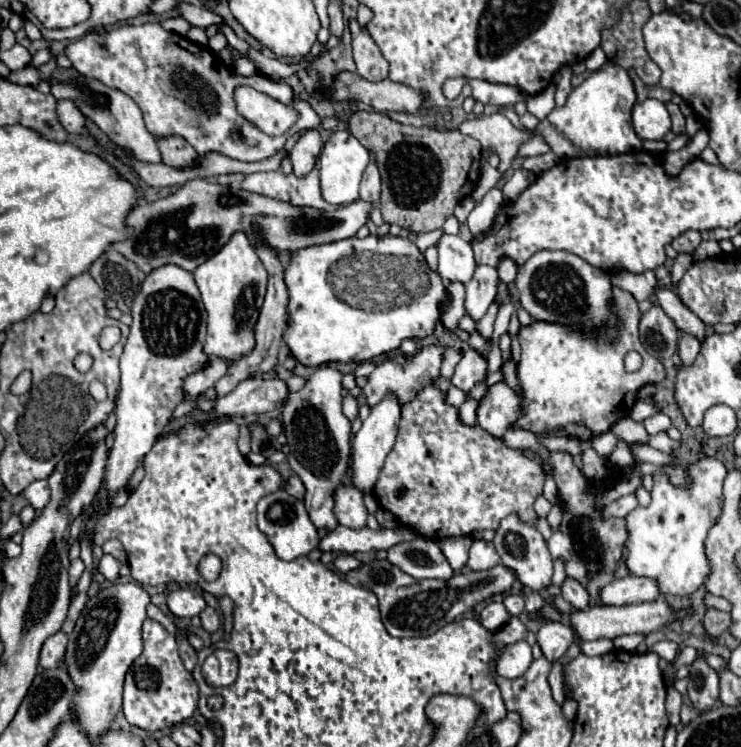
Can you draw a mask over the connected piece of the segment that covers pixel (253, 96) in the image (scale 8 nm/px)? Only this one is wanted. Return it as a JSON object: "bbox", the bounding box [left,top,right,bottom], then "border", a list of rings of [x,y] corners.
{"bbox":[236,87,298,135],"border":[[[250,87],[236,89],[236,105],[238,105],[238,111],[248,121],[252,121],[256,127],[260,127],[268,135],[286,133],[298,117],[298,113],[292,107],[282,105]]]}

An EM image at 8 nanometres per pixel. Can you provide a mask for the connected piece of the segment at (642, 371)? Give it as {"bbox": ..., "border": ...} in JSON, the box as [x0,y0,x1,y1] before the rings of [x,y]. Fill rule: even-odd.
{"bbox":[516,287,664,439],"border":[[[614,287],[612,301],[622,319],[620,341],[616,343],[608,343],[600,335],[586,335],[564,325],[548,325],[544,321],[534,321],[530,327],[520,329],[518,339],[522,357],[518,363],[518,379],[524,389],[524,417],[518,419],[516,425],[536,435],[544,429],[558,429],[560,433],[578,439],[590,439],[608,431],[620,417],[628,415],[642,385],[664,379],[662,363],[648,355],[638,339],[640,313],[636,299]],[[628,351],[638,351],[642,355],[642,367],[634,373],[624,367],[624,355]]]}

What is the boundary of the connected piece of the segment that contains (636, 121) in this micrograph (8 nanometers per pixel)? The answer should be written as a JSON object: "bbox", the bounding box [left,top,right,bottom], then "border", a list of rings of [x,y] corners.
{"bbox":[632,99,670,139],"border":[[[646,99],[632,109],[632,125],[640,139],[662,139],[670,131],[670,115],[658,99]]]}

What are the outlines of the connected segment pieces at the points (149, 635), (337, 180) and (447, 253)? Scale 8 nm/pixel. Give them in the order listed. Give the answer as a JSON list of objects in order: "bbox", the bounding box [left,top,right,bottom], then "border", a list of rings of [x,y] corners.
[{"bbox":[124,619,198,731],"border":[[[146,619],[142,627],[144,651],[132,663],[124,683],[124,715],[130,725],[148,731],[166,731],[188,721],[198,707],[198,685],[182,665],[176,639],[156,621]]]},{"bbox":[320,131,368,205],"border":[[[336,131],[330,135],[330,139],[324,143],[322,151],[320,151],[320,187],[324,193],[324,199],[328,203],[334,205],[348,205],[352,201],[356,201],[358,189],[360,189],[360,179],[362,173],[368,165],[368,151],[360,145],[360,141],[356,137],[352,137],[348,131]]]},{"bbox":[438,235,474,283],"border":[[[444,235],[438,241],[438,273],[446,281],[468,283],[474,273],[474,253],[460,235]]]}]

